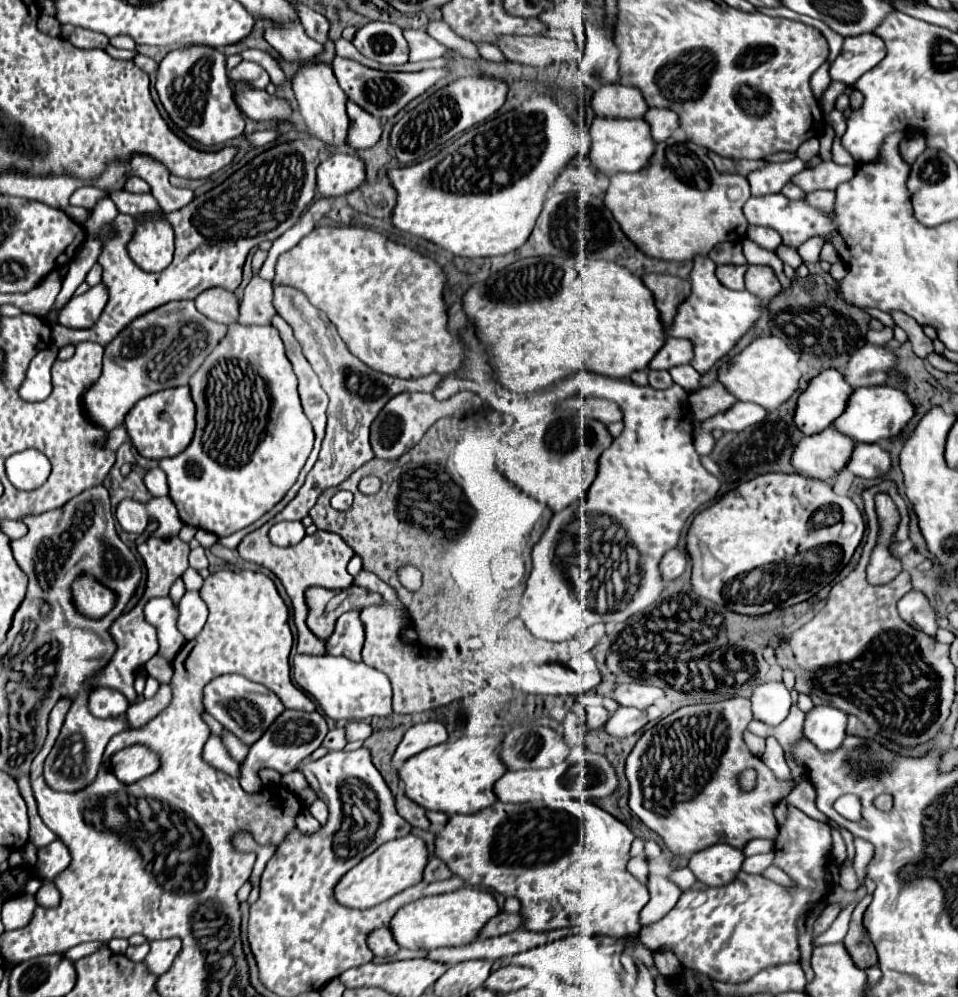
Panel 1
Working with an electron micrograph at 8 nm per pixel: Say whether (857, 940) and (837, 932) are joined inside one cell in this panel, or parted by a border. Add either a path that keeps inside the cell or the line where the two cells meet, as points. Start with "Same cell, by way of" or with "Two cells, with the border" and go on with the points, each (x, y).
Two cells, with the border (843, 942), (849, 931), (849, 924), (851, 921), (853, 910), (855, 909), (855, 904)

